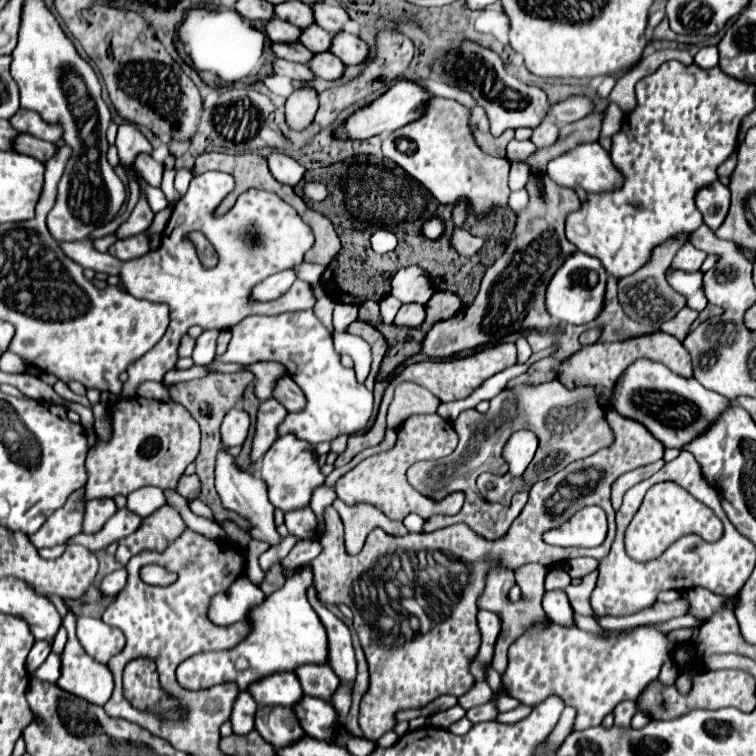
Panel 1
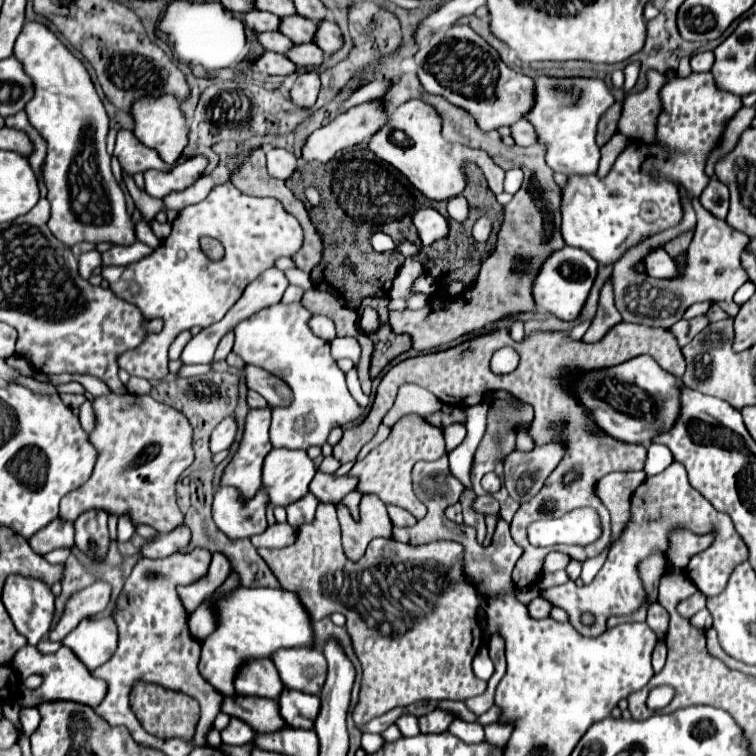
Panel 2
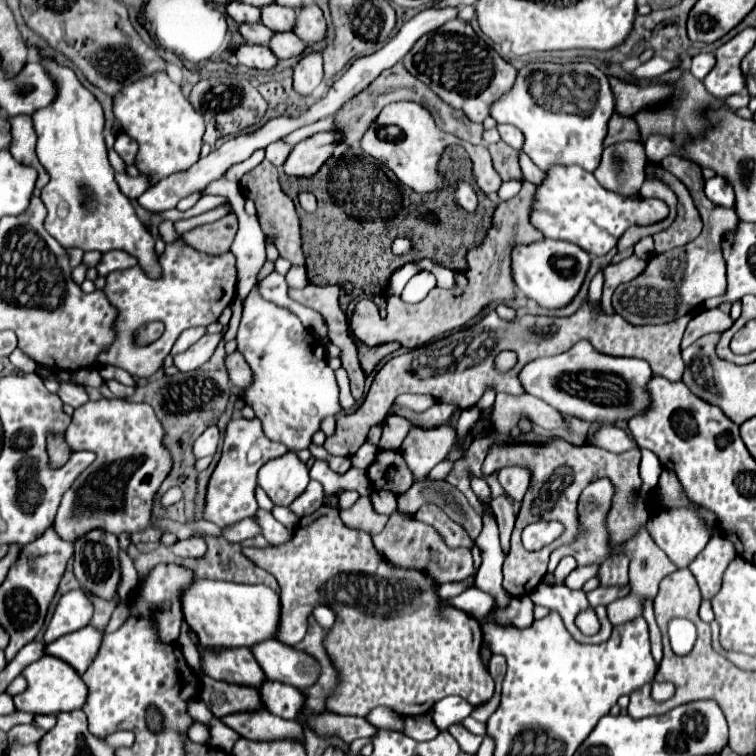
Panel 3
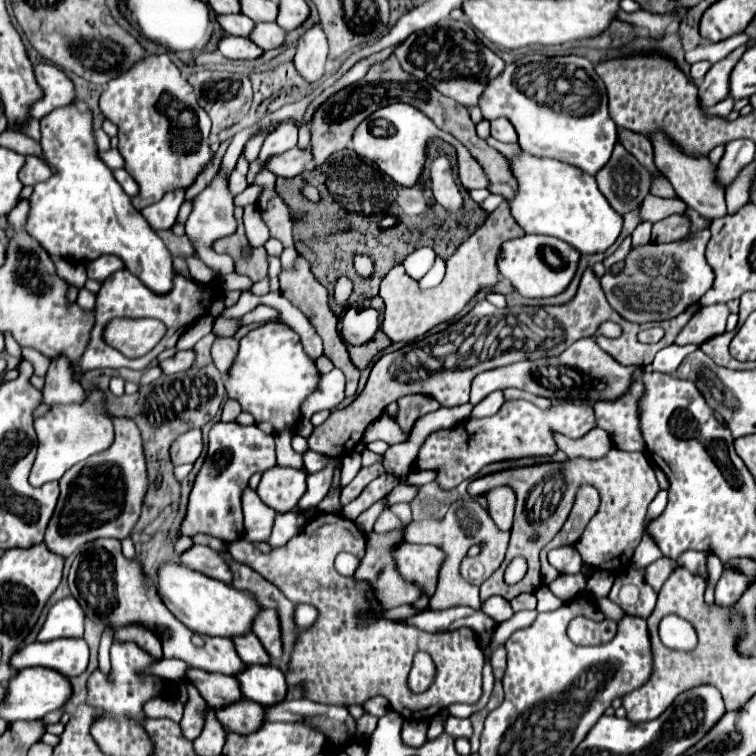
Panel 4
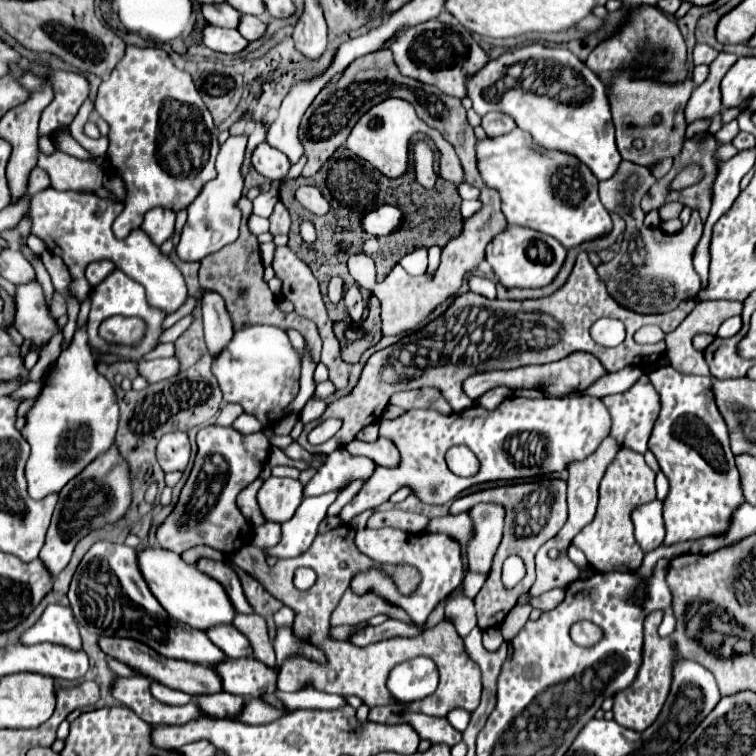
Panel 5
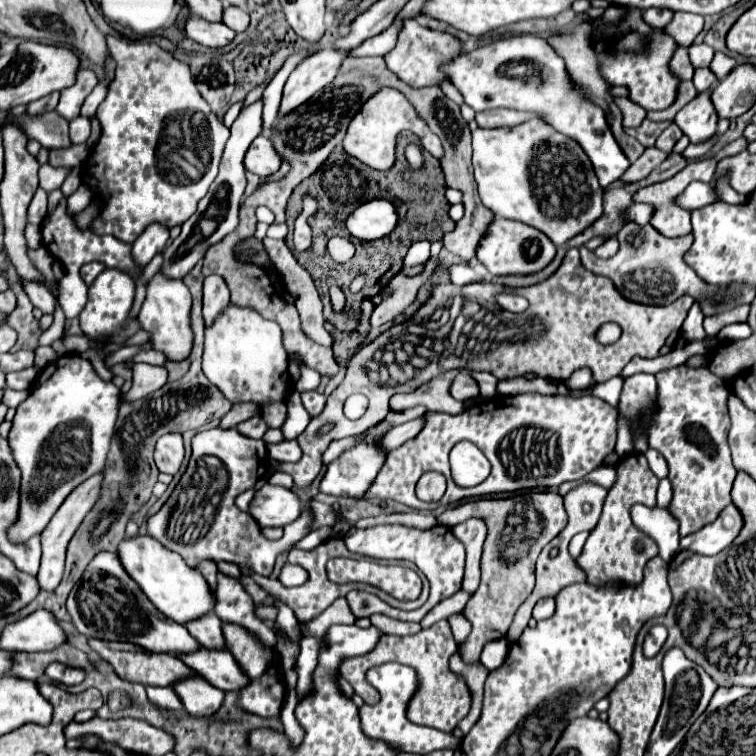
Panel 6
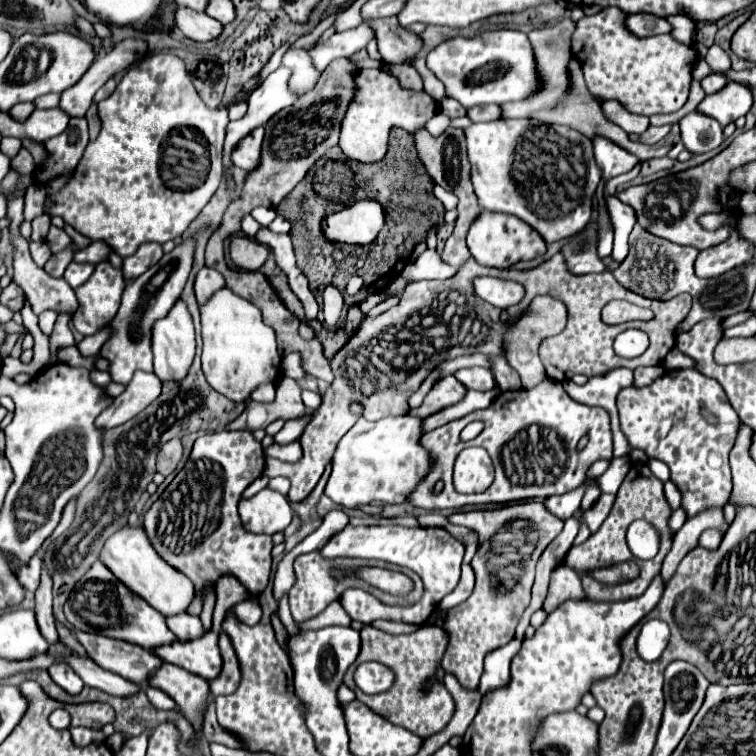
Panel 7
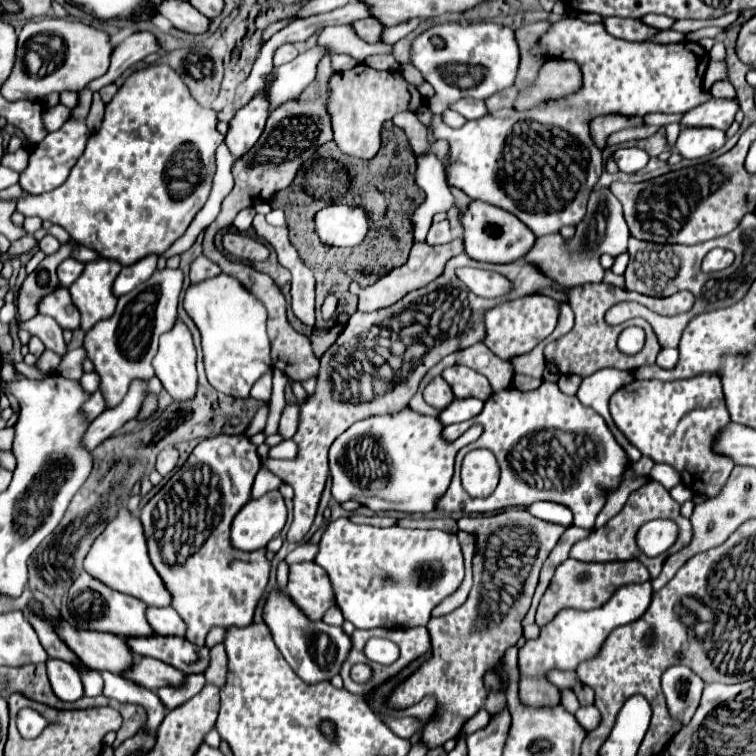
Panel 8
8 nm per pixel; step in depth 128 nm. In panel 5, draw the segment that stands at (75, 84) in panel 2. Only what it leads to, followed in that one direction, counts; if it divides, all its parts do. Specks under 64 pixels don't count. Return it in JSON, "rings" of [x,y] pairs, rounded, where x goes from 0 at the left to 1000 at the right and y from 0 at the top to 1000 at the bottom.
{"rings":[[[63,246],[61,251],[45,257],[40,265],[40,310],[50,312],[63,325],[63,331],[79,339],[93,354],[98,368],[93,384],[106,399],[119,386],[119,376],[111,368],[114,352],[127,344],[148,344],[156,357],[167,360],[167,365],[183,370],[193,381],[193,394],[198,405],[228,415],[243,402],[249,392],[243,365],[238,365],[238,357],[230,352],[230,347],[220,336],[214,336],[212,325],[196,317],[196,310],[188,302],[175,304],[164,317],[156,317],[151,312],[148,294],[161,280],[161,275],[161,267],[148,262],[132,262],[127,254],[74,251],[71,246]]]}

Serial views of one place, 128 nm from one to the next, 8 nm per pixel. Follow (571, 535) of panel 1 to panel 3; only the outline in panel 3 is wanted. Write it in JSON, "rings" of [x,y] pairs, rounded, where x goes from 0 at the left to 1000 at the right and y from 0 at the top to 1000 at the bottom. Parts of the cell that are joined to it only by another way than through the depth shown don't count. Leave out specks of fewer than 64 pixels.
{"rings":[[[706,690],[693,698],[690,720],[696,728],[714,728],[717,722],[728,720],[743,706],[746,706],[746,696],[741,690]]]}

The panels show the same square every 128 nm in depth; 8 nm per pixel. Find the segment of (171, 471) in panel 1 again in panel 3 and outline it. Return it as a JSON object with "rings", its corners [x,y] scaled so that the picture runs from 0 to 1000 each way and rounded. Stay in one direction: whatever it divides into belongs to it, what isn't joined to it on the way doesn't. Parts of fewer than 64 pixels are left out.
{"rings":[[[161,526],[116,529],[98,542],[95,561],[87,569],[87,585],[95,595],[122,595],[127,608],[101,632],[95,646],[82,656],[71,701],[79,712],[98,717],[116,701],[135,698],[148,706],[188,704],[193,698],[209,698],[214,704],[233,706],[235,712],[251,712],[262,704],[291,709],[286,693],[265,688],[265,701],[249,701],[246,693],[225,685],[204,688],[201,672],[212,640],[228,622],[228,601],[217,593],[217,563],[206,556],[201,537],[190,532],[169,532]]]}

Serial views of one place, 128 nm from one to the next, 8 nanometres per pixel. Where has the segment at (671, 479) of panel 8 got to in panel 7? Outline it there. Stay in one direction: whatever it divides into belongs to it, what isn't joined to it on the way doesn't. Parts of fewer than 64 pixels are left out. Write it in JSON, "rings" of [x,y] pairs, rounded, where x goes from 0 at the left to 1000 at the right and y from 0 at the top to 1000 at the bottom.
{"rings":[[[860,606],[860,608],[857,608],[857,619],[860,619],[876,638],[881,638],[881,635],[886,632],[886,622],[884,622],[884,616],[881,616],[876,608]]]}

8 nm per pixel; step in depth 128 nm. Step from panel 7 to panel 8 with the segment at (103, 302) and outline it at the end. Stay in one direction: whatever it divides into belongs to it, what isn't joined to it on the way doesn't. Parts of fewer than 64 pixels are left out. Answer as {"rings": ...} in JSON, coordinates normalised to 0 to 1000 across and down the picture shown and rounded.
{"rings":[[[124,344],[116,347],[108,365],[93,378],[95,399],[106,405],[106,434],[116,439],[130,423],[146,421],[151,415],[156,394],[148,386],[148,376],[161,357],[161,349],[153,344]]]}

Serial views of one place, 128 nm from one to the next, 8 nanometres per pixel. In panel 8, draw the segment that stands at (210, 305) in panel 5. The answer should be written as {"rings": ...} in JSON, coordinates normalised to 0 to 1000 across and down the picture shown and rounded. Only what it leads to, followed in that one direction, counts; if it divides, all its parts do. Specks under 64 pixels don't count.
{"rings":[[[262,339],[251,352],[254,376],[265,376],[265,370],[275,370],[280,365],[291,365],[291,354],[272,339]]]}

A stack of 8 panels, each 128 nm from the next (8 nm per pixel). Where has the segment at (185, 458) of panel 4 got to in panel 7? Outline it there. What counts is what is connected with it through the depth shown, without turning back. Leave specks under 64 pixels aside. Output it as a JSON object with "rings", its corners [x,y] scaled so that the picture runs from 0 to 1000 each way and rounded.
{"rings":[[[228,579],[228,582],[217,585],[212,598],[209,598],[209,606],[206,606],[209,624],[217,627],[217,630],[228,627],[233,622],[233,616],[235,616],[238,606],[241,606],[241,585],[238,585],[238,579]]]}

